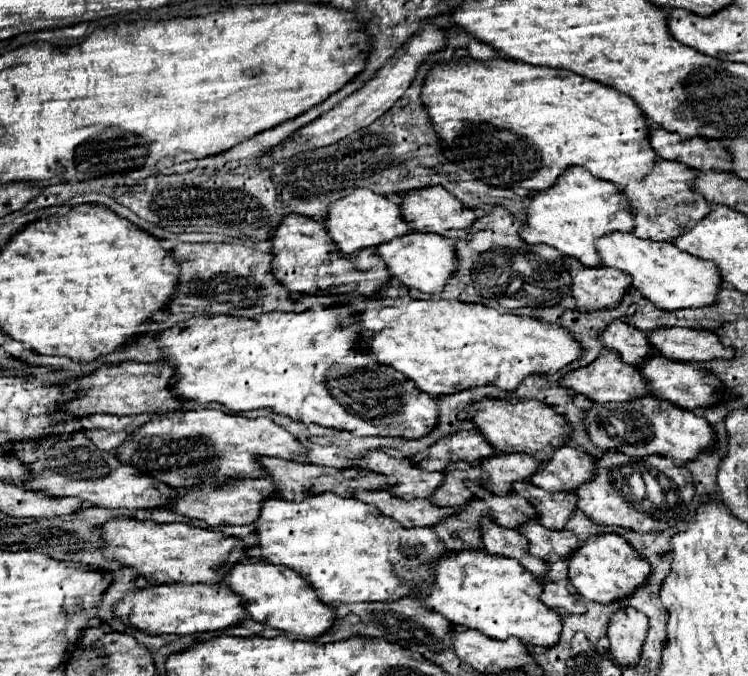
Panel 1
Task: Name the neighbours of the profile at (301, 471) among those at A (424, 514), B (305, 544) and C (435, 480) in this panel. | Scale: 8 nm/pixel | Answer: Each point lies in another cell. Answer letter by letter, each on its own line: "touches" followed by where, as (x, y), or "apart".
A: touches (369, 490)
B: touches (316, 494)
C: touches (380, 474)

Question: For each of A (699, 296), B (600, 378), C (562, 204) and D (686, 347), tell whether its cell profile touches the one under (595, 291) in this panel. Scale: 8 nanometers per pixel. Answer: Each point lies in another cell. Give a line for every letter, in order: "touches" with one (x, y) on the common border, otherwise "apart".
A: touches (622, 272)
B: apart
C: touches (593, 267)
D: apart

